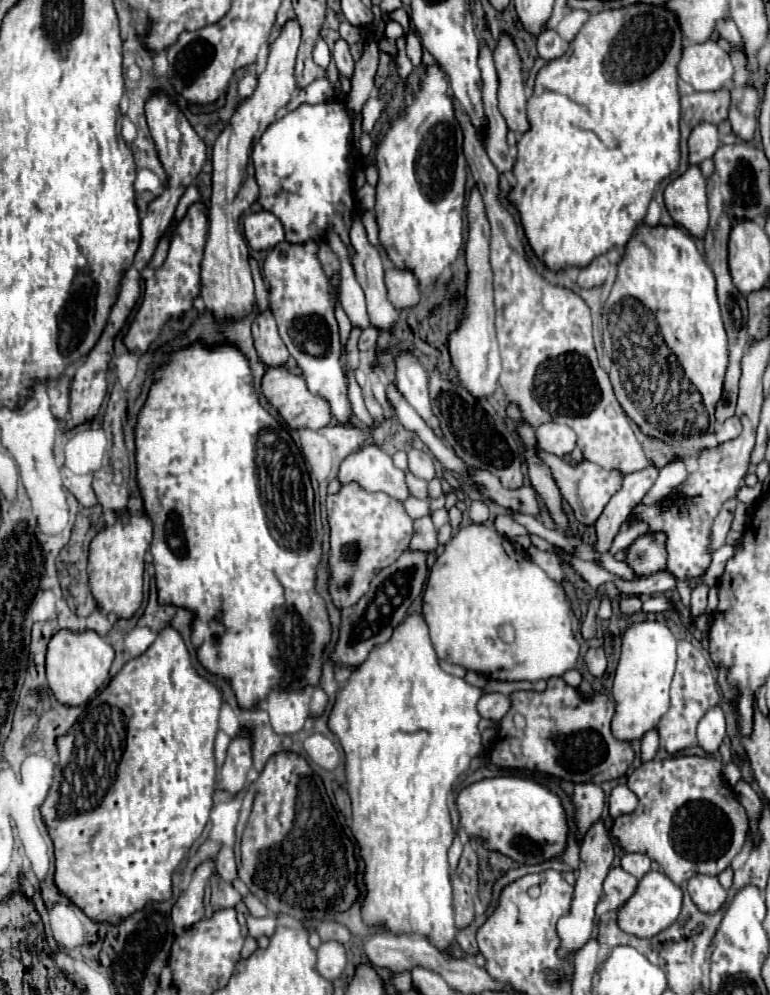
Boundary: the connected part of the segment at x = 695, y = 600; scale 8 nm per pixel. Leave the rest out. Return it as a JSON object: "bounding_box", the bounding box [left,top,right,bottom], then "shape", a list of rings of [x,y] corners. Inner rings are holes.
{"bounding_box":[691,585,709,617],"shape":[[[697,585],[691,593],[691,615],[697,617],[701,613],[705,613],[707,607],[707,595],[709,595],[709,585]]]}

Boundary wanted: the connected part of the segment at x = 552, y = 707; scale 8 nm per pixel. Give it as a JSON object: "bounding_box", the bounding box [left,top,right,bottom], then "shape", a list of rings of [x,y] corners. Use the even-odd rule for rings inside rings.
{"bounding_box":[491,677,635,785],"shape":[[[551,677],[547,681],[547,691],[515,691],[511,699],[511,713],[499,721],[497,739],[491,749],[491,761],[495,765],[539,771],[573,783],[593,781],[597,785],[623,777],[633,765],[635,751],[631,743],[619,741],[611,733],[615,703],[605,695],[595,693],[591,699],[585,699],[561,677]],[[517,713],[527,721],[523,729],[517,729],[513,723]]]}

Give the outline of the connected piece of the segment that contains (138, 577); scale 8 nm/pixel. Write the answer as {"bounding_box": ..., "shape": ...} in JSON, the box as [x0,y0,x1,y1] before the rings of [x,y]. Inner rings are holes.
{"bounding_box":[87,511,151,619],"shape":[[[129,511],[119,513],[115,525],[105,527],[93,539],[91,551],[89,551],[87,573],[89,573],[91,593],[93,593],[97,605],[103,613],[115,615],[117,619],[131,619],[135,615],[135,611],[141,607],[141,601],[143,601],[143,565],[145,565],[145,553],[149,549],[149,543],[151,543],[151,523],[149,523],[147,515],[133,515]]]}

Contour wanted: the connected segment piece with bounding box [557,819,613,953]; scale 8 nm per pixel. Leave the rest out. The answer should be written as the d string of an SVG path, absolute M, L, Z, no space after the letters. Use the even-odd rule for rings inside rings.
M599 819L589 827L589 831L585 833L585 837L581 841L581 869L577 871L575 901L571 905L571 913L561 917L557 923L557 933L561 937L561 945L563 945L563 949L559 949L559 953L577 951L581 945L585 945L593 937L595 907L603 893L603 881L611 869L611 863L613 863L613 843L609 839L609 831L607 831L605 823Z

